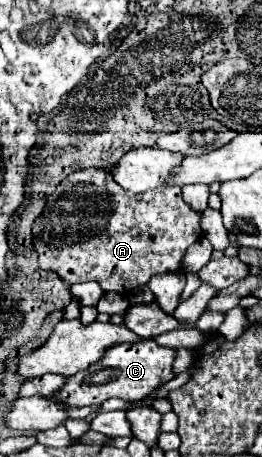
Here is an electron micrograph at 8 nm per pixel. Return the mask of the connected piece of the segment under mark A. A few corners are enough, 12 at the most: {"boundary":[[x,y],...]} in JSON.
{"boundary":[[82,168],[32,226],[40,268],[108,292],[180,272],[200,212]]}

